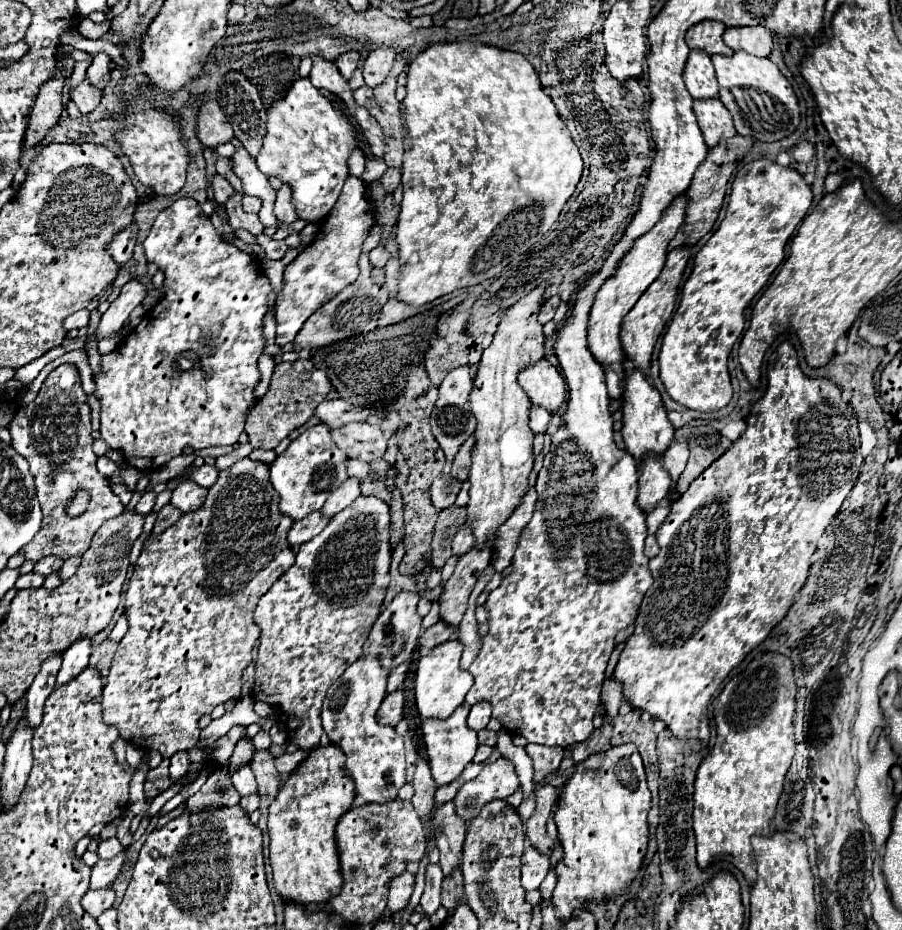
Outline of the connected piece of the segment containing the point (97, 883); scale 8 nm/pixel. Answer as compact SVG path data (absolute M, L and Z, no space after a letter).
M122 851L120 855L112 857L112 859L100 859L94 867L92 867L92 877L90 877L90 889L104 889L108 887L116 875L120 873L120 867L124 863L126 851Z

